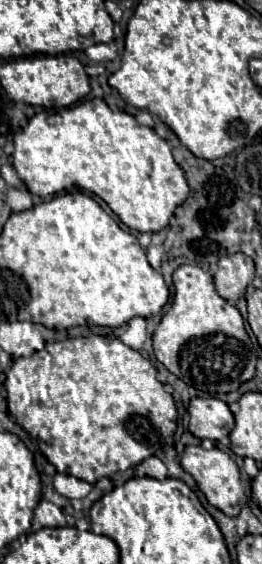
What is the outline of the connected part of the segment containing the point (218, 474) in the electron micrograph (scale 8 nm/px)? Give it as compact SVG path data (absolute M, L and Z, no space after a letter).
M186 446L180 462L182 462L182 468L188 474L192 474L192 478L196 480L200 492L206 496L206 500L212 506L226 512L226 516L238 516L240 498L242 498L244 490L242 490L242 482L240 482L240 470L238 470L236 462L226 452L222 452L218 448L204 450L202 446Z

